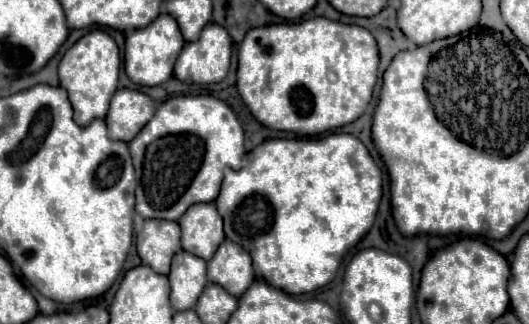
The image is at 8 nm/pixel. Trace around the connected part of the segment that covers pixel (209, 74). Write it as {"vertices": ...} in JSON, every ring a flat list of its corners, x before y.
{"vertices":[[208,24,196,44,186,44,176,60,174,76,188,84,222,82,230,68,232,38,218,24]]}

